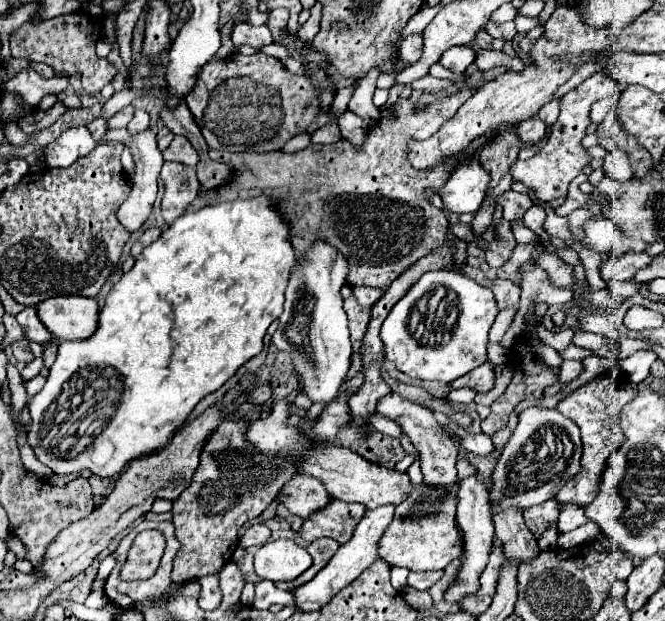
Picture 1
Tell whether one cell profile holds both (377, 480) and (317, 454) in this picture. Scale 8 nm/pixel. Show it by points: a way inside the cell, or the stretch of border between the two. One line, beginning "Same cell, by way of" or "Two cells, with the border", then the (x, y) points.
Same cell, by way of (377, 479)

